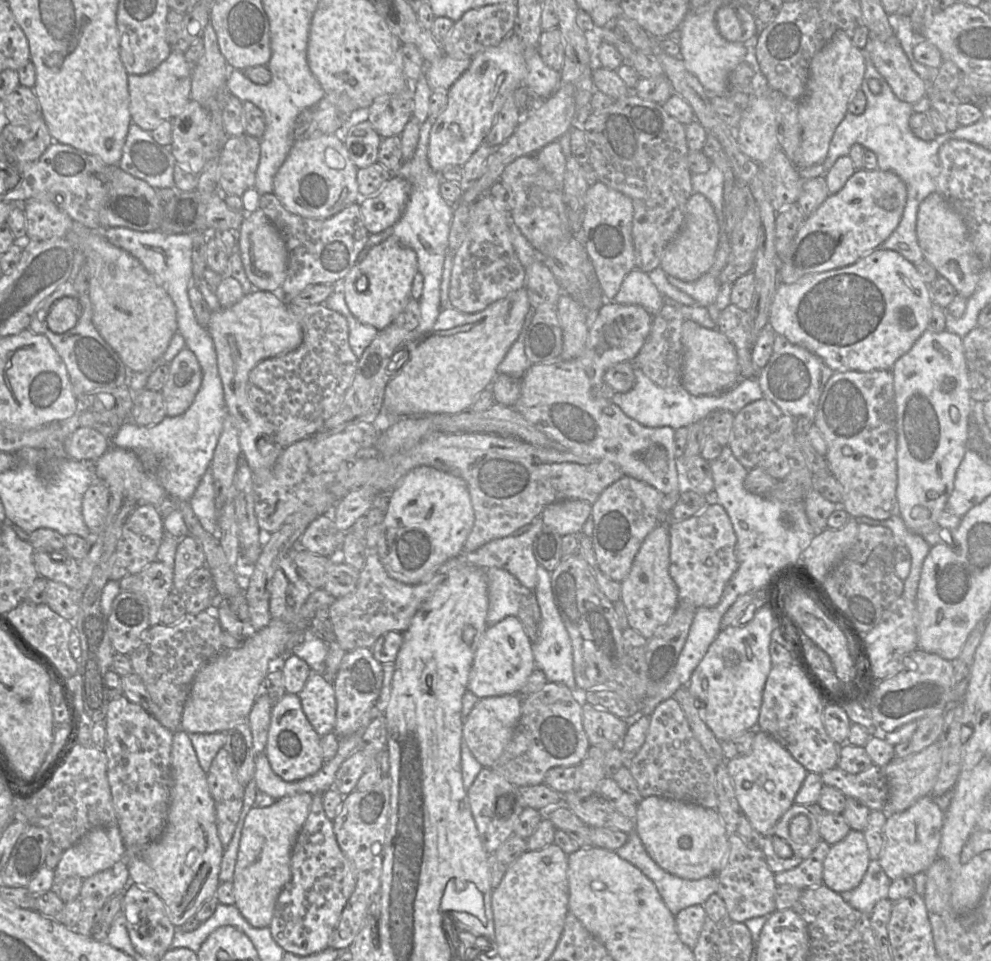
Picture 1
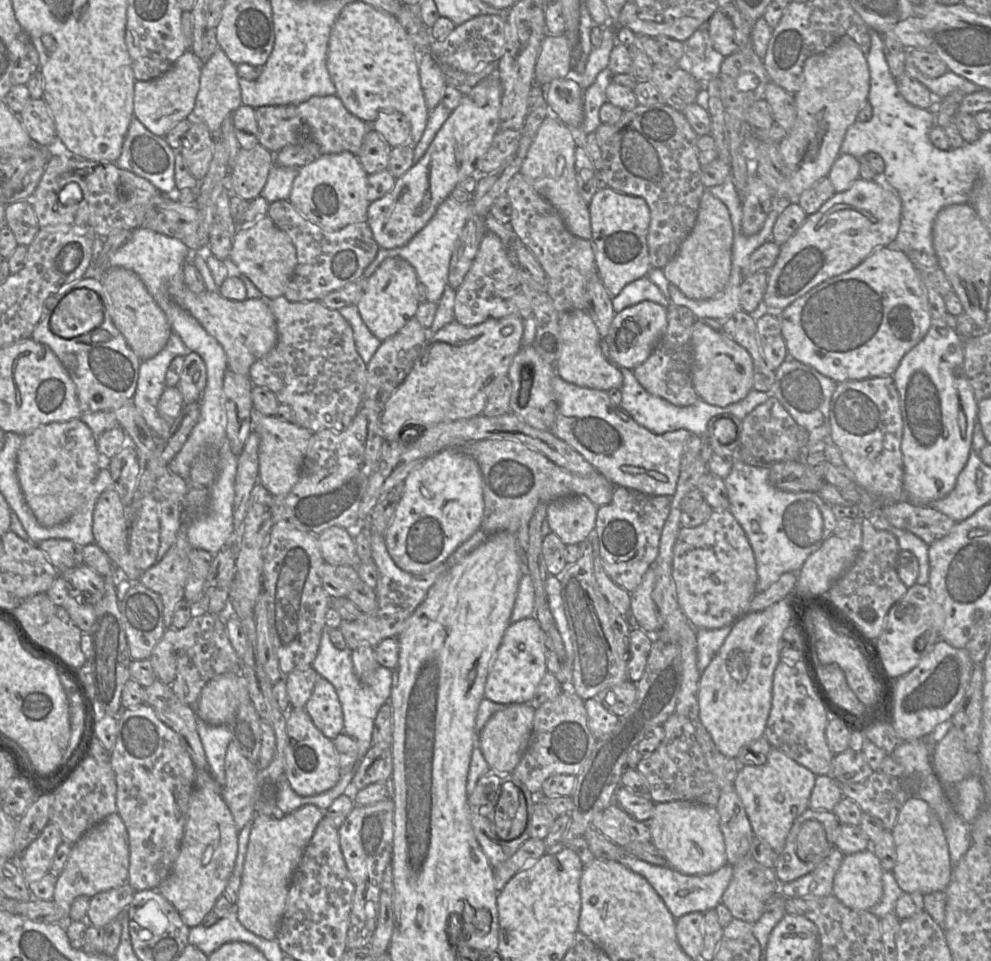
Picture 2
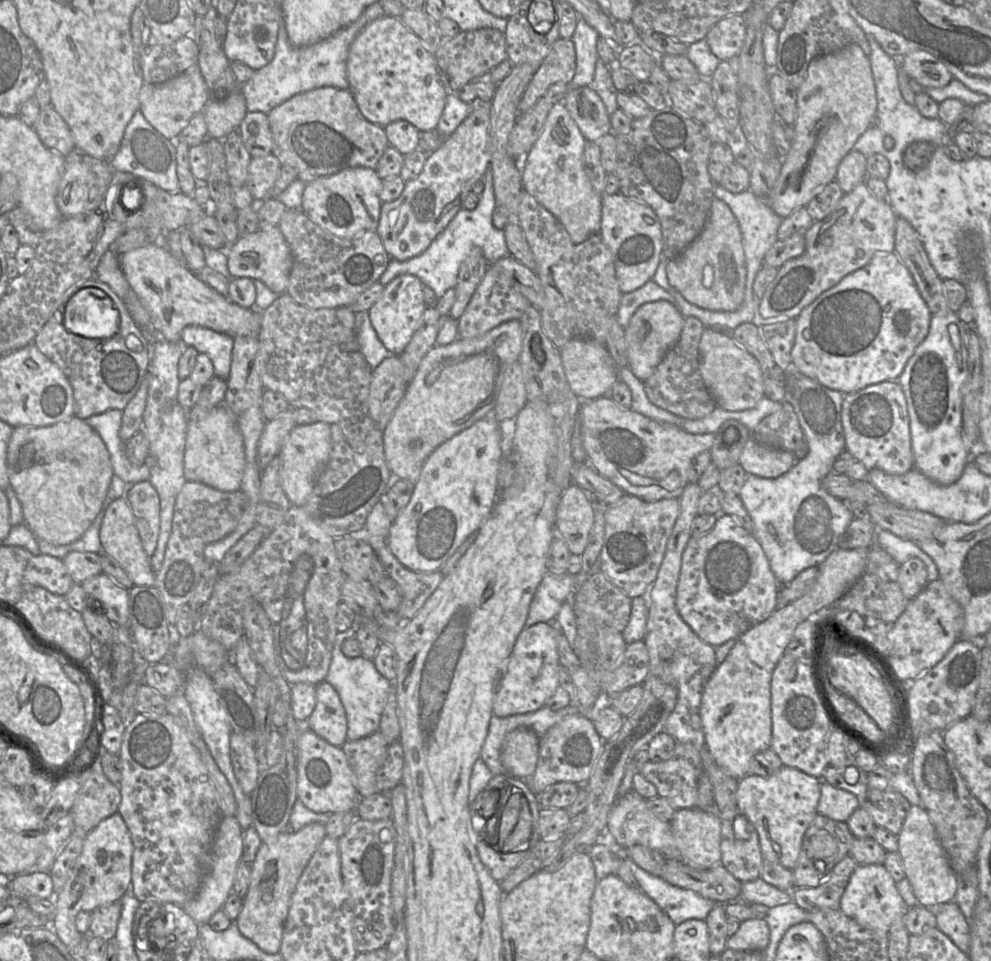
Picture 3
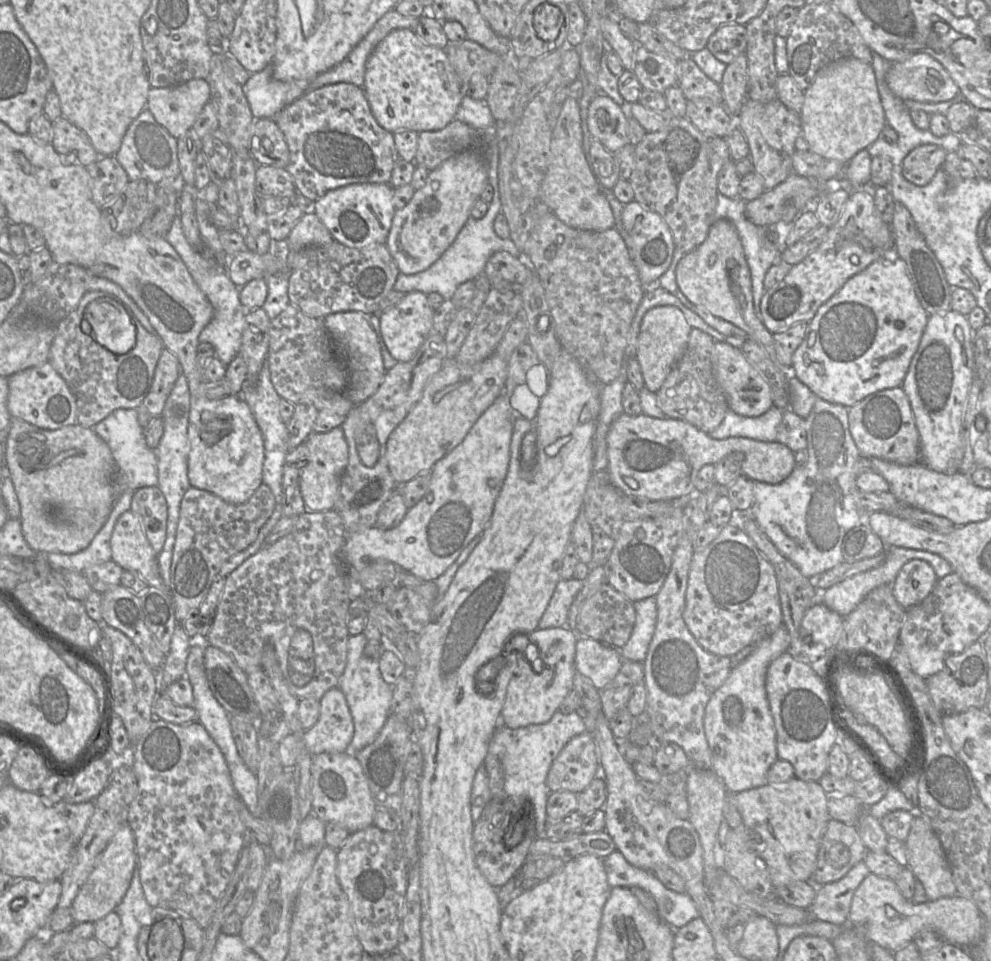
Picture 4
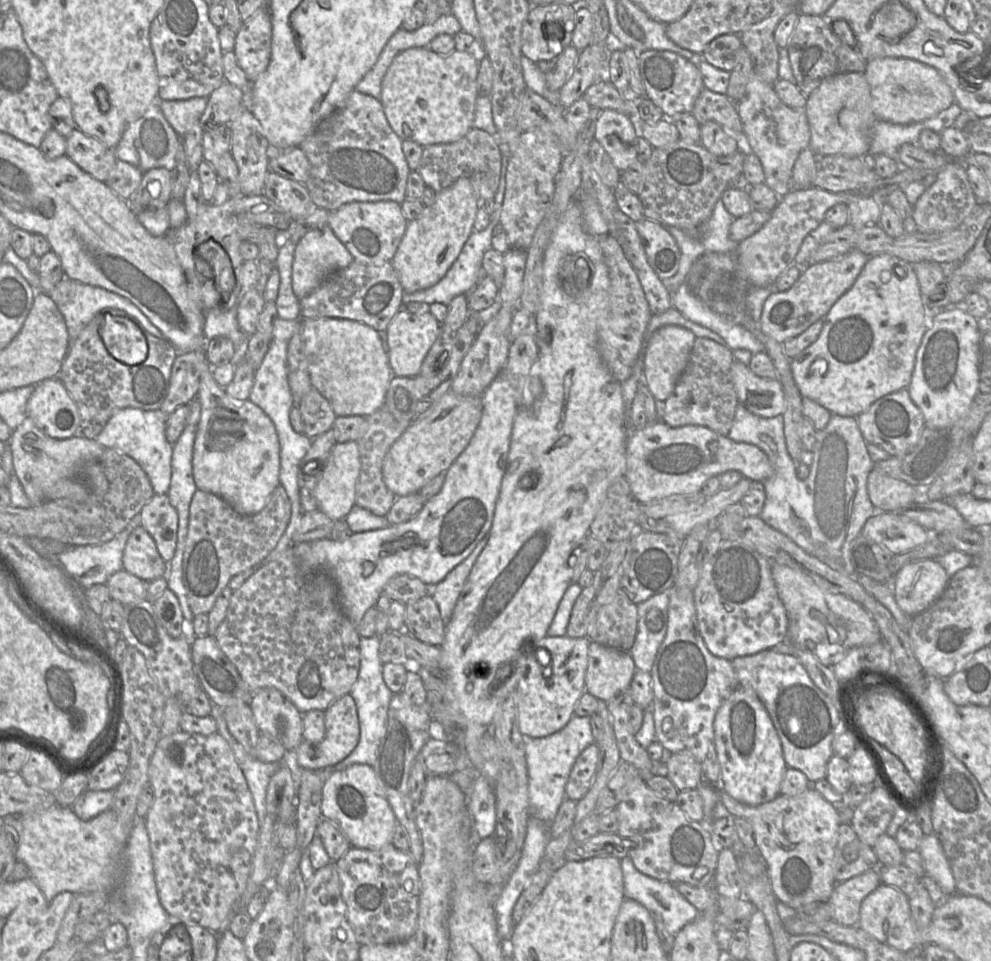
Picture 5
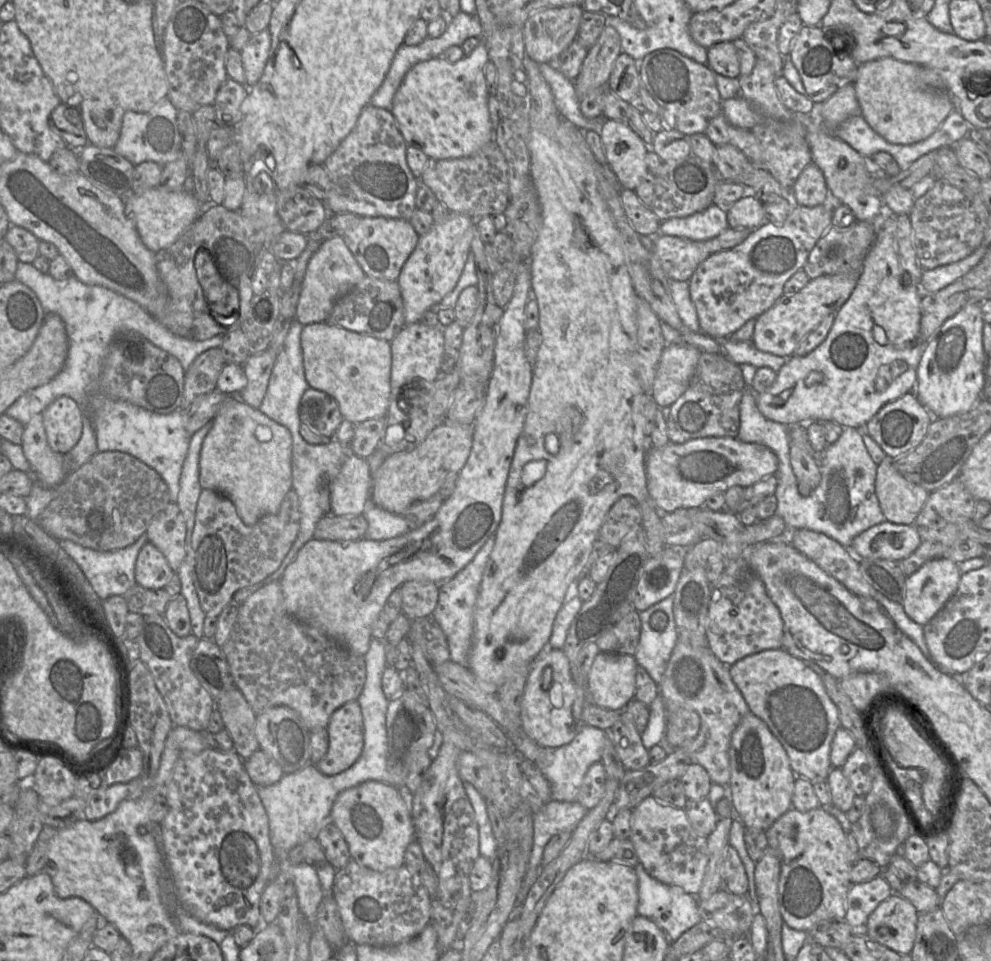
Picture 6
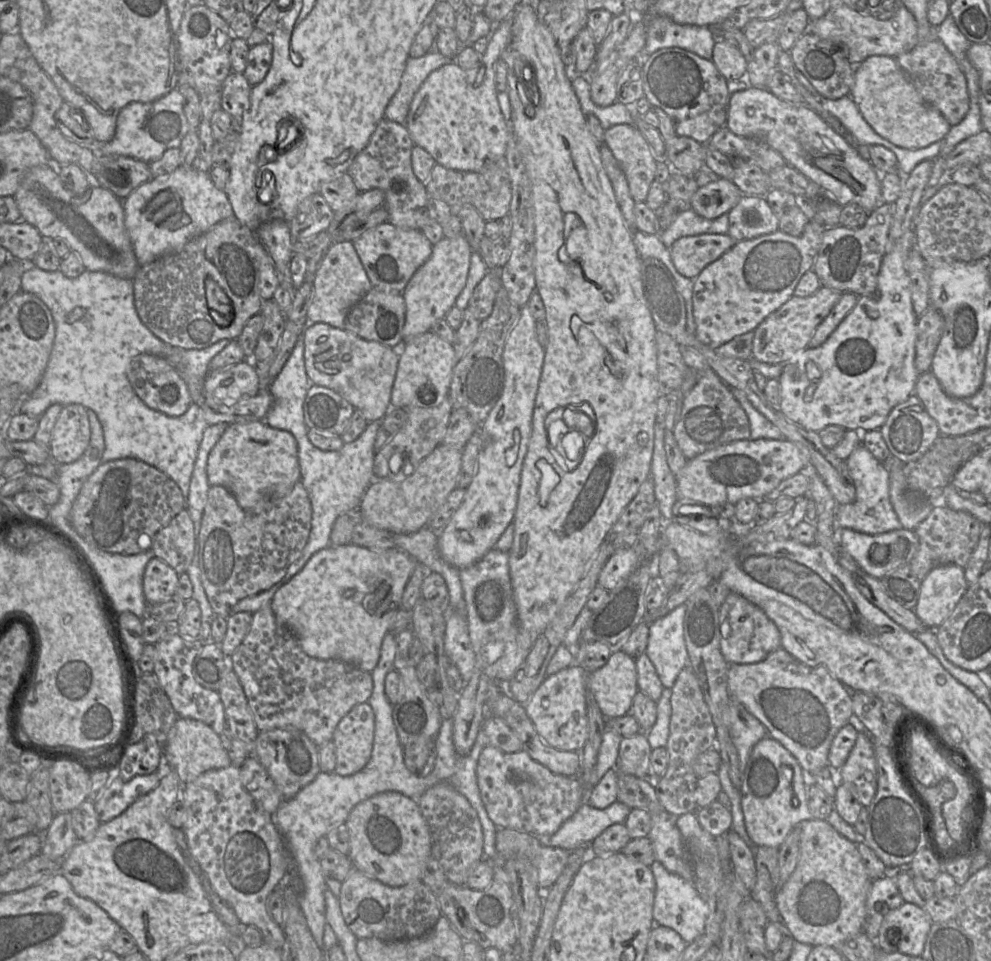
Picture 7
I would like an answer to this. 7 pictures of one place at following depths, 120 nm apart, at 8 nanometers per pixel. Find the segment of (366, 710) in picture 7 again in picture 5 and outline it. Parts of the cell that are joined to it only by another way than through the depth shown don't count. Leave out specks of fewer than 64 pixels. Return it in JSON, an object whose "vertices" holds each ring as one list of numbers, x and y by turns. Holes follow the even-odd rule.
{"vertices":[[345,694,325,710,325,737,319,743,303,739,296,748,298,764,308,770,320,770,333,766,347,758,359,743,360,725,356,703,350,694]]}

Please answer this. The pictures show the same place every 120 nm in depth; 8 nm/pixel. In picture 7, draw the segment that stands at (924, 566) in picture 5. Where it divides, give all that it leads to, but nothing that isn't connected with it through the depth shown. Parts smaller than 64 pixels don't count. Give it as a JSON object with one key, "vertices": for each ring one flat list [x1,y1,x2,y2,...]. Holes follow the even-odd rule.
{"vertices":[[940,565,921,581,915,614,927,628,937,629,954,611,968,584,964,568]]}

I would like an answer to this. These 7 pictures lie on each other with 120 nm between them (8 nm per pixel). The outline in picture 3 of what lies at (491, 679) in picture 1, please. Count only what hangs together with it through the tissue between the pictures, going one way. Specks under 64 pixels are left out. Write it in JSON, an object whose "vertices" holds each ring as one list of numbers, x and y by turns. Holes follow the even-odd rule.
{"vertices":[[538,622,521,631,509,657,506,674,494,698,494,715,507,717,533,712,545,706,546,701,559,687,558,634,559,627,555,623,546,622]]}

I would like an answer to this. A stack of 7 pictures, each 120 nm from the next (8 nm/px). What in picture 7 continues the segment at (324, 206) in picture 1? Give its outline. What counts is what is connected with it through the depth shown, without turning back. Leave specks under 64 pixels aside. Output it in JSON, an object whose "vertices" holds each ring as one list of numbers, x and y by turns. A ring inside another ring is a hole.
{"vertices":[[389,222,368,229,352,243,372,287,394,293,403,292,414,273,429,259,433,248,420,230,403,229]]}

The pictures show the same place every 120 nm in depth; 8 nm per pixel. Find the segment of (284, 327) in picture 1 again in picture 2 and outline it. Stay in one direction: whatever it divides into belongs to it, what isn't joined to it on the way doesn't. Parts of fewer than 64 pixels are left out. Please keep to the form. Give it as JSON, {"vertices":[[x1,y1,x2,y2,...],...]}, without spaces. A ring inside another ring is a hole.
{"vertices":[[186,285,171,286,169,294,177,305,195,317,203,328,220,343,226,354,227,368,236,374,249,375,250,366,267,355,277,343,275,318,267,300,263,298,229,300,221,296,218,291,205,290,194,293],[255,409,251,410,251,430,260,436,258,448,259,482,273,495,287,494,299,479,300,470,312,432,299,425,266,416]]}

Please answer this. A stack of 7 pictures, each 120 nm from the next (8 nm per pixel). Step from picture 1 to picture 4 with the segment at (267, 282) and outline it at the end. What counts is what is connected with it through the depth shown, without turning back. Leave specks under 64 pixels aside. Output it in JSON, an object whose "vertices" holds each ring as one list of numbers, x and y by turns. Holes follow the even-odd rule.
{"vertices":[[287,239,270,241,269,251,265,254,257,254,247,249,230,256,228,275,240,288,253,279,272,274,288,274,288,255]]}

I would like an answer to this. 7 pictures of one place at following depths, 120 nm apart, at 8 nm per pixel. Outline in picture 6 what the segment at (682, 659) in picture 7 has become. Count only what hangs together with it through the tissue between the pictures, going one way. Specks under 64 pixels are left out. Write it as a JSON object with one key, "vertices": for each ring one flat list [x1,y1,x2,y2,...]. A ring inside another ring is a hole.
{"vertices":[[668,596,647,610,639,612,641,634,633,657,637,665,643,667,657,684,662,679,678,640,673,606,674,598],[656,611,663,611,668,617,667,626,663,631,656,631,650,625,650,617]]}

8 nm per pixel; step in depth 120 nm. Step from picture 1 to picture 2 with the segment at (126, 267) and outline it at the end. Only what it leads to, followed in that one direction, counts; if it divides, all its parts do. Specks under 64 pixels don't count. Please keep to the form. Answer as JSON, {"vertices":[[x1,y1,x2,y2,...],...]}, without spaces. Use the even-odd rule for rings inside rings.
{"vertices":[[111,267,100,278,110,302,110,317,135,355,144,361,166,345,172,330,167,317,147,291,138,275,125,268]]}

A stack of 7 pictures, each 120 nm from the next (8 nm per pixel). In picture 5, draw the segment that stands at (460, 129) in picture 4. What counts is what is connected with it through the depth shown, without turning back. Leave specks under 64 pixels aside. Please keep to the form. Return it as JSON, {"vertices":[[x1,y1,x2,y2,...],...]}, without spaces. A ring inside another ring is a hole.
{"vertices":[[472,127,457,141,423,146,421,160,415,171,423,178,426,186,430,186,435,192,440,192,460,177,466,177,478,199,494,200,501,168,502,154,495,137,483,129]]}

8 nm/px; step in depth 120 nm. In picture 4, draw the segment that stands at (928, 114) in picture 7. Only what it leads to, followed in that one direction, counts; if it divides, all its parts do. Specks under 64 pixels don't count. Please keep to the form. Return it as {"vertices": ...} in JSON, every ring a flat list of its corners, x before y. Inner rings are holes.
{"vertices":[[917,53,901,62,892,63,885,80,892,93,904,101,945,102,953,99,959,93,959,88,947,70,925,53]]}

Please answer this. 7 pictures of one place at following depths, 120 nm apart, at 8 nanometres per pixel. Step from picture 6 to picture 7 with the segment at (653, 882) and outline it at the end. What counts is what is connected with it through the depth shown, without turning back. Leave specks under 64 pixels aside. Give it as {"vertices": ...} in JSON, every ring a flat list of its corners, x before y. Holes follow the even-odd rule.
{"vertices":[[655,861,650,869,656,884,652,912,655,924,671,928,686,944,693,942,705,933,705,922,709,915,707,902,698,894,693,882,670,873,660,862]]}

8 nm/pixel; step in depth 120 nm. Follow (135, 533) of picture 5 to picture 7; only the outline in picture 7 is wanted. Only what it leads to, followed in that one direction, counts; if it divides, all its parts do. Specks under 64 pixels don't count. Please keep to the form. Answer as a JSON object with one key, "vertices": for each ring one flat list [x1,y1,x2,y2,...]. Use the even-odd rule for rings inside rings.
{"vertices":[[153,557,146,565,143,593,148,604,169,600,176,592,179,574,163,560]]}

